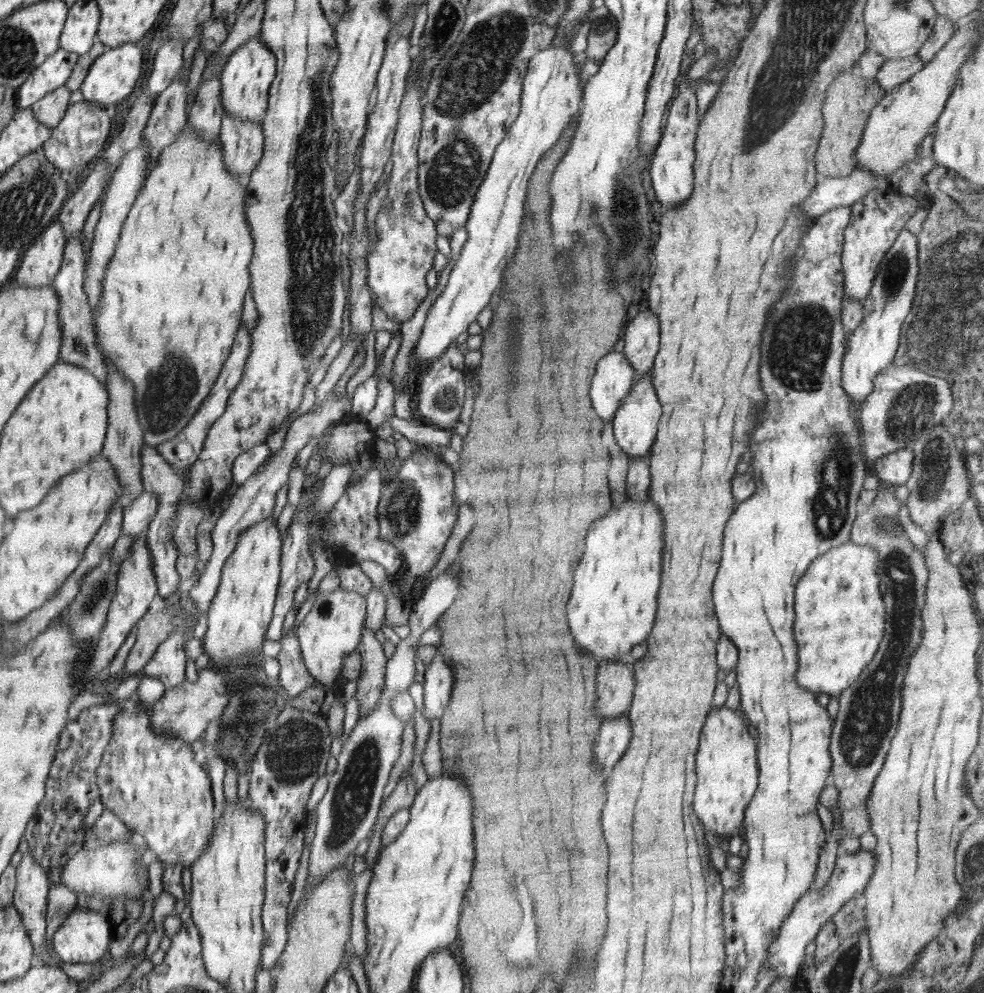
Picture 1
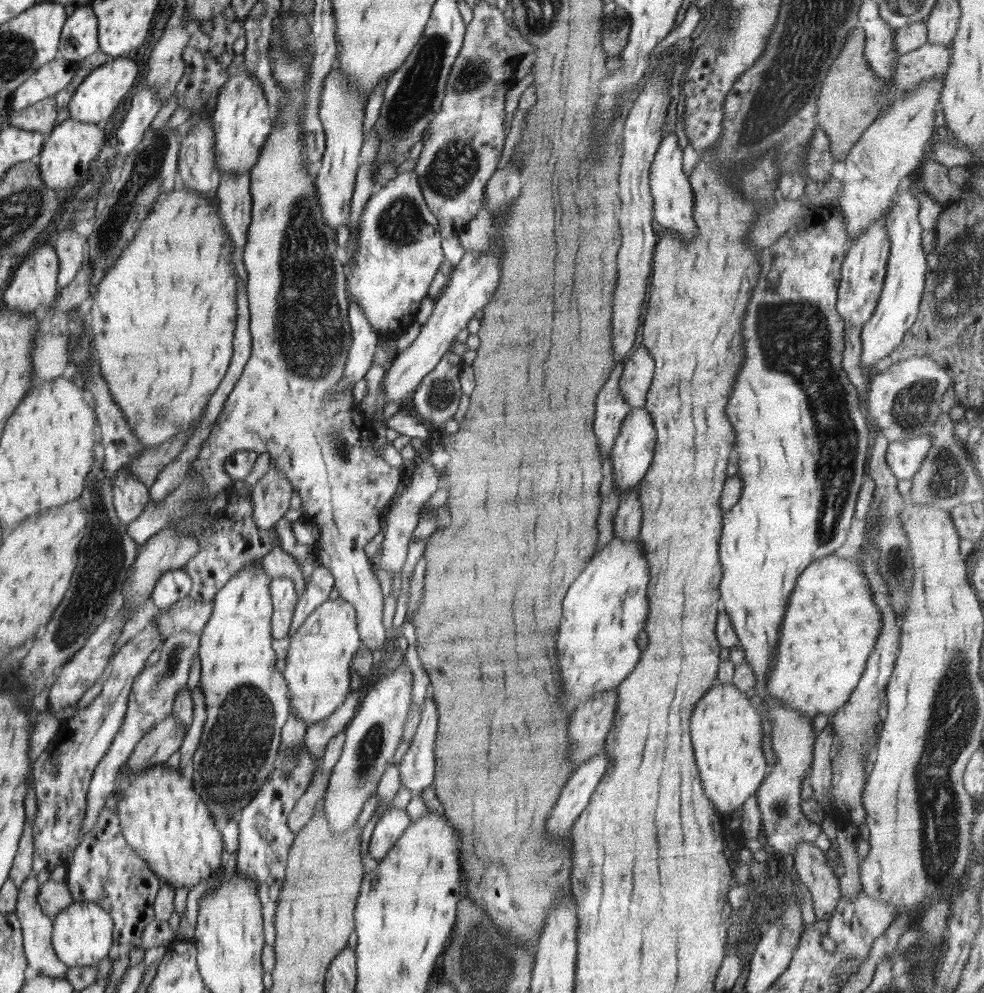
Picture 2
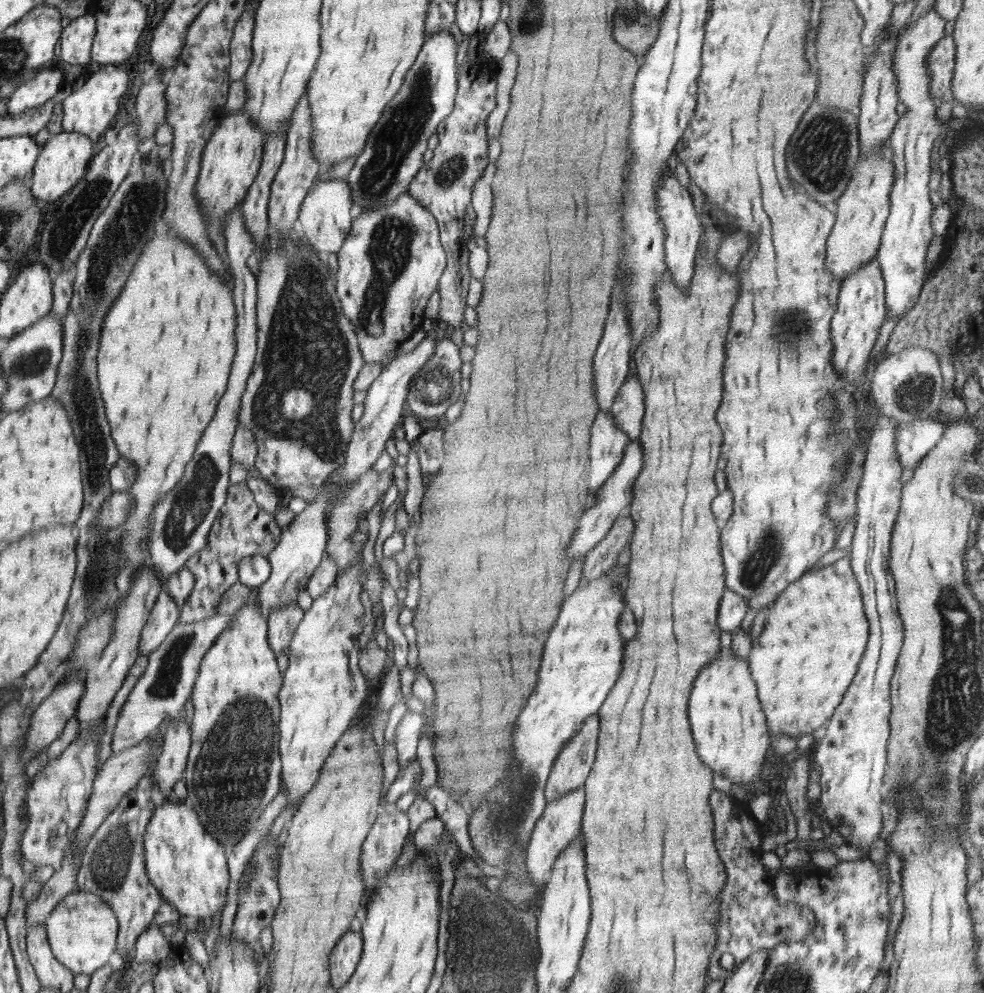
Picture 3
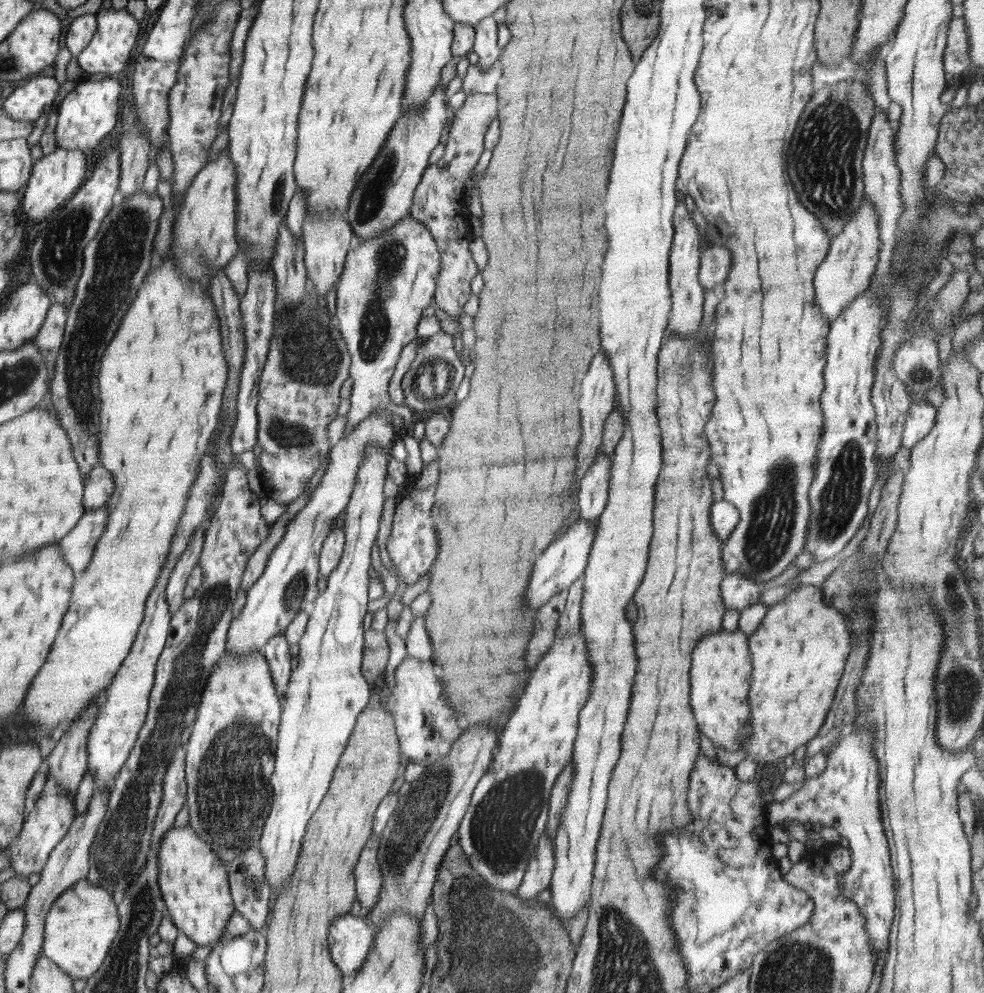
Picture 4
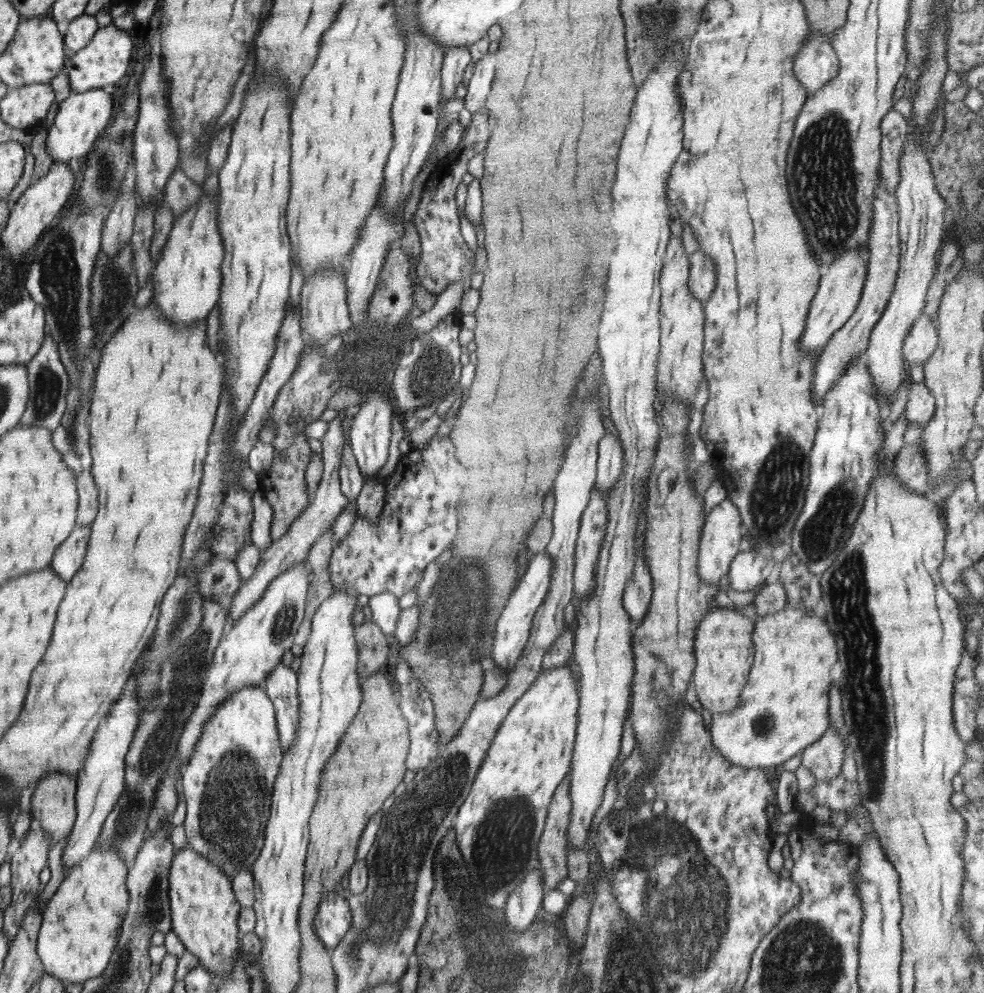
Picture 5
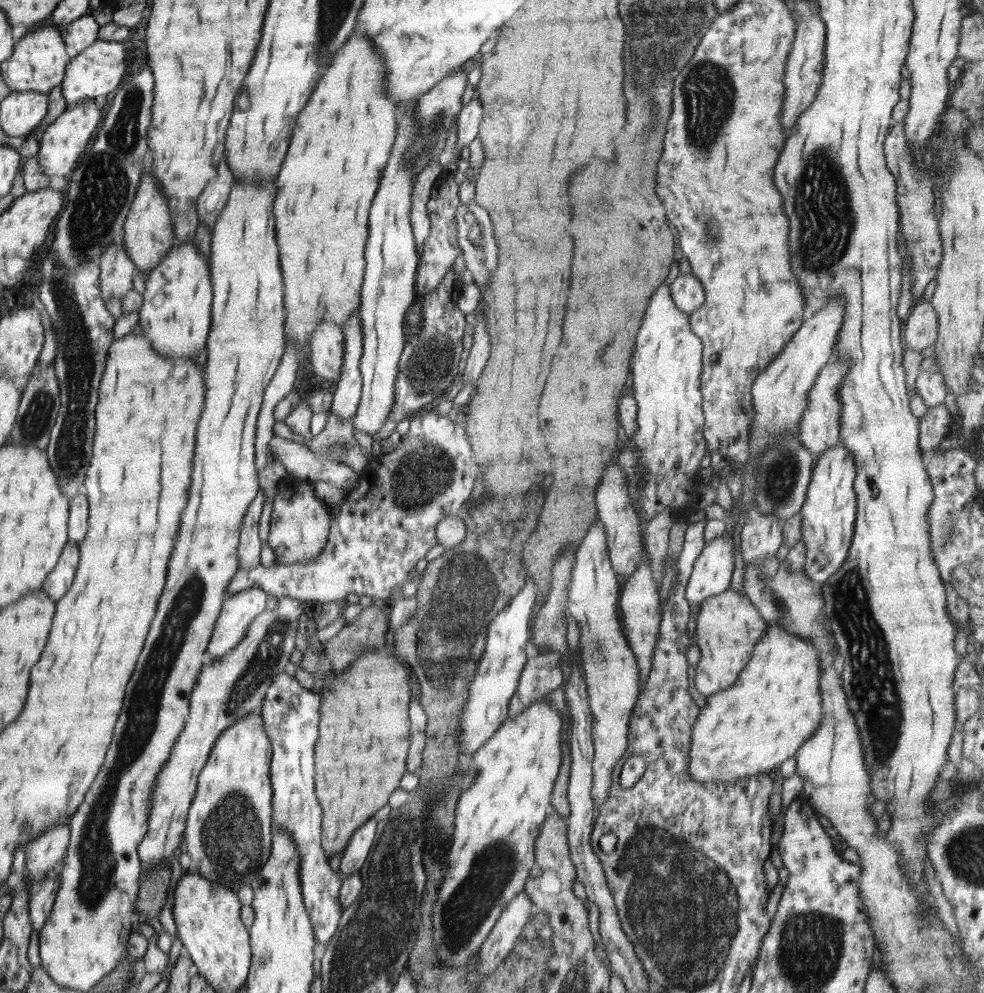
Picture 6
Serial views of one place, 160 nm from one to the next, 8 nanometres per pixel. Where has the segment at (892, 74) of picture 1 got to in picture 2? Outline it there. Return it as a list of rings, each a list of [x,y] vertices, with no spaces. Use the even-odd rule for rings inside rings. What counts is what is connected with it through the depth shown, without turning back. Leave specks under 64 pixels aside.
[[[924,43],[920,48],[905,55],[900,55],[895,64],[893,84],[901,92],[910,92],[919,82],[941,79],[949,69],[950,49],[944,44]]]

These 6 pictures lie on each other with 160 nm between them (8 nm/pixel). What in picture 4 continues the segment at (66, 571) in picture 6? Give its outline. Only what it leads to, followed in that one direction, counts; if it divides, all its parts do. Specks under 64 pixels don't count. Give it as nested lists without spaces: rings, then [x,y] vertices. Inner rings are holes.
[[[108,504],[100,508],[86,509],[82,520],[60,540],[59,546],[64,560],[72,566],[76,574],[88,568],[95,554],[95,546],[105,533],[109,522]]]

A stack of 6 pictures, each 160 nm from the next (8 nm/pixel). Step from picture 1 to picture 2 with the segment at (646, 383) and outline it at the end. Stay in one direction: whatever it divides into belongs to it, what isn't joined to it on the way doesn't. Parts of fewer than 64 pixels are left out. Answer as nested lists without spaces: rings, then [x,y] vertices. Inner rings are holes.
[[[645,406],[632,409],[630,414],[623,420],[611,452],[614,478],[618,484],[617,487],[620,494],[636,488],[644,478],[652,463],[656,441],[656,429],[650,412],[645,409]]]

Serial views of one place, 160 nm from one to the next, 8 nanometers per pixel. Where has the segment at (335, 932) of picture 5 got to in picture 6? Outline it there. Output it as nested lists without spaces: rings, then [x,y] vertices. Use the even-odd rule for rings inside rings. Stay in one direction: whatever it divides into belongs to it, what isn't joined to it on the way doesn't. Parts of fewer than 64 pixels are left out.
[[[279,673],[261,707],[264,730],[272,747],[272,830],[288,833],[299,846],[303,901],[313,926],[314,941],[326,945],[337,931],[343,908],[339,892],[344,876],[332,870],[321,841],[322,808],[315,794],[315,745],[318,739],[321,698],[302,688],[295,676]]]

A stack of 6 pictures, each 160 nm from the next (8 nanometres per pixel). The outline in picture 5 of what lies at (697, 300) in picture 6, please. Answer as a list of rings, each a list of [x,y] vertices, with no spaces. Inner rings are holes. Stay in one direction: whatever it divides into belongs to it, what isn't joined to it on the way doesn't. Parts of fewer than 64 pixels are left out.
[[[700,251],[689,257],[691,273],[689,276],[690,290],[700,300],[708,300],[712,296],[717,283],[717,268],[710,256]]]

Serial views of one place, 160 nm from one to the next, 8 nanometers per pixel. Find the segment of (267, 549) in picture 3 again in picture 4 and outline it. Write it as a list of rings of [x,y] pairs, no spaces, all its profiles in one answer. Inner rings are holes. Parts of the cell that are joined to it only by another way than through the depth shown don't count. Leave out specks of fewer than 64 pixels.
[[[235,464],[227,471],[221,499],[206,528],[203,549],[196,564],[203,572],[202,584],[193,598],[185,599],[183,605],[171,617],[166,646],[164,645],[164,652],[161,652],[162,656],[155,669],[155,682],[149,695],[149,708],[144,725],[138,734],[136,745],[130,751],[124,766],[115,778],[108,802],[108,811],[98,827],[96,838],[91,846],[91,864],[86,878],[87,882],[92,884],[92,888],[110,891],[116,899],[127,892],[127,888],[133,884],[133,880],[139,876],[147,864],[147,858],[152,849],[160,796],[162,796],[163,786],[160,784],[163,784],[162,776],[167,772],[164,768],[168,766],[168,762],[171,762],[170,752],[175,752],[183,730],[193,726],[198,704],[202,702],[202,692],[208,684],[210,674],[218,666],[216,662],[220,662],[223,651],[226,649],[227,632],[232,620],[232,604],[239,590],[247,560],[270,534],[272,524],[267,523],[261,515],[260,498],[248,487],[247,475],[250,472],[243,466],[236,467]]]

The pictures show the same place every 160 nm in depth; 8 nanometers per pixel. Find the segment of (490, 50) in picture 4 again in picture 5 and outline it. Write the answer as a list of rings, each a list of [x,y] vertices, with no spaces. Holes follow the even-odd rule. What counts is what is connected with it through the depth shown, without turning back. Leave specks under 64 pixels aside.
[[[489,51],[476,61],[474,73],[469,80],[467,95],[465,96],[465,108],[471,113],[478,112],[482,107],[486,106],[487,96],[491,91],[491,85],[494,80],[494,72],[496,72],[495,54]]]

